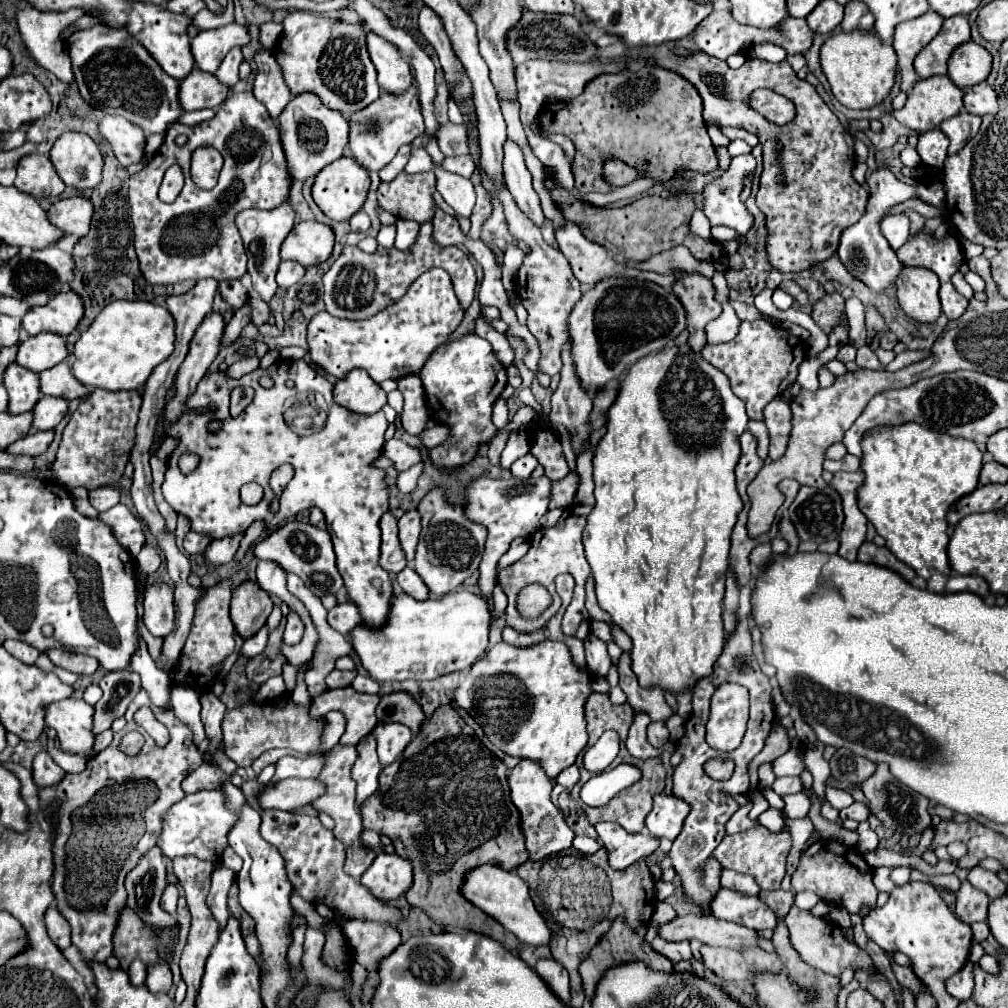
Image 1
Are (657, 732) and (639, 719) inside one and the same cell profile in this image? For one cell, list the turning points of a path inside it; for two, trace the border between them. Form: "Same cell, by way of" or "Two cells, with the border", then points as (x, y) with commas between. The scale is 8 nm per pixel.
Two cells, with the border (653, 721), (650, 722), (650, 725), (647, 729), (648, 742), (652, 744), (654, 748), (660, 749), (669, 740)

